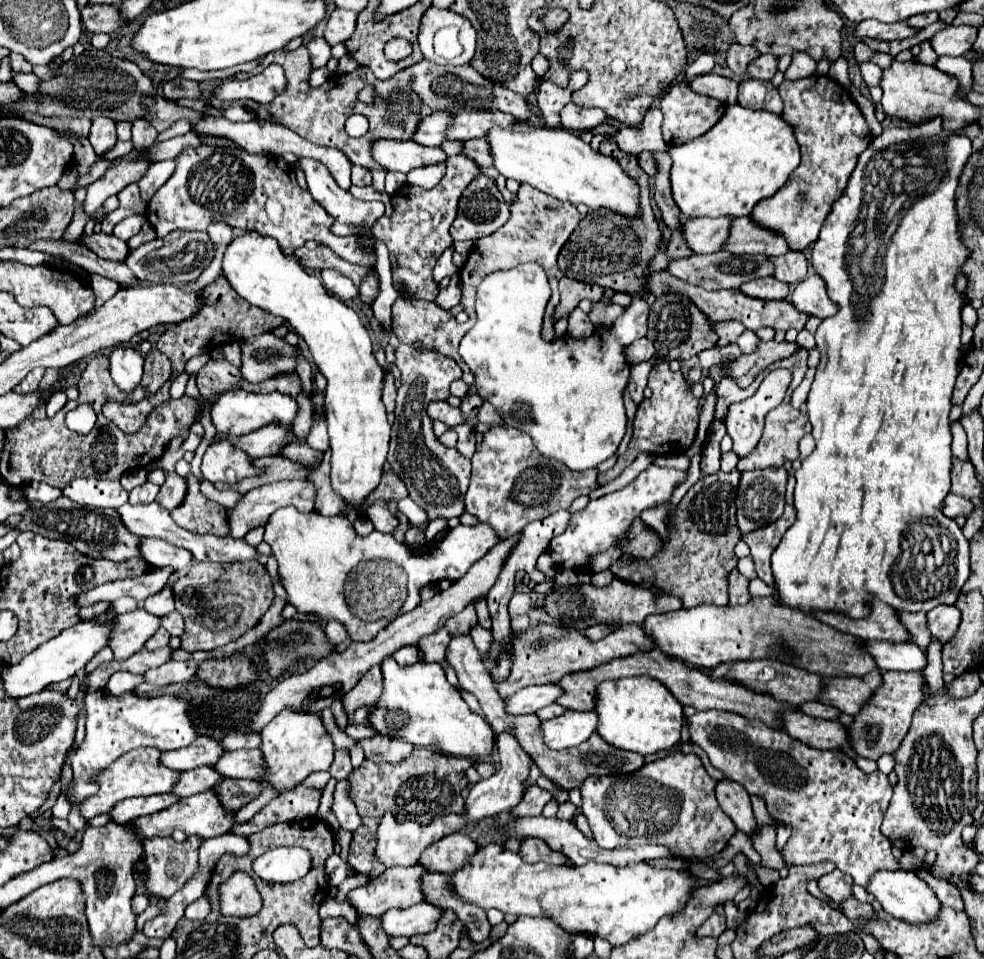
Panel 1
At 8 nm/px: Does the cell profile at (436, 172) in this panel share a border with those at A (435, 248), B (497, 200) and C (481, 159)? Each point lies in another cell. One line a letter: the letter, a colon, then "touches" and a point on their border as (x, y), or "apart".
A: touches (435, 185)
B: apart
C: apart

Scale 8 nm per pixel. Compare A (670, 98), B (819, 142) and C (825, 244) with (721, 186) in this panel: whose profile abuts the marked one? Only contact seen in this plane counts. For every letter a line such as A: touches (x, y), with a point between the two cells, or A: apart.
A: touches (703, 133)
B: touches (793, 169)
C: apart

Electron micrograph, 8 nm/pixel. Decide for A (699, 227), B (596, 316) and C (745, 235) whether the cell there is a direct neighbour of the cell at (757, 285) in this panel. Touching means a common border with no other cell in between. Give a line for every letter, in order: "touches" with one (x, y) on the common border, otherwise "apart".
A: apart
B: apart
C: apart

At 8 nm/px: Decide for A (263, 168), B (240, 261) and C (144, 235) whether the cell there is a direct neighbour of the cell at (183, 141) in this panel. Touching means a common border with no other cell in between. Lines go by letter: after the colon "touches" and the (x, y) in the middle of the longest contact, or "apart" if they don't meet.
A: touches (185, 148)
B: apart
C: apart

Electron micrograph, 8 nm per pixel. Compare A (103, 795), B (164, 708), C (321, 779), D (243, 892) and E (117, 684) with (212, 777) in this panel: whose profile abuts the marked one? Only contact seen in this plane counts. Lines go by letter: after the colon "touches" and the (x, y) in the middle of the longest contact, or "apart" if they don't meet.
A: touches (176, 782)
B: apart
C: apart
D: apart
E: apart

